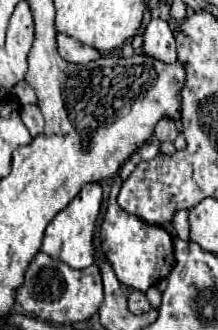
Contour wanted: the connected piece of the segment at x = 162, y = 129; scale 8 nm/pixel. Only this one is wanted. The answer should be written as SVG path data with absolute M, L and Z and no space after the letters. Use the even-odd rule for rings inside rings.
M161 119L159 123L157 123L157 127L155 127L155 137L157 137L157 141L159 143L163 143L163 141L175 141L175 137L177 137L177 129L175 129L175 123L171 121L171 119Z

